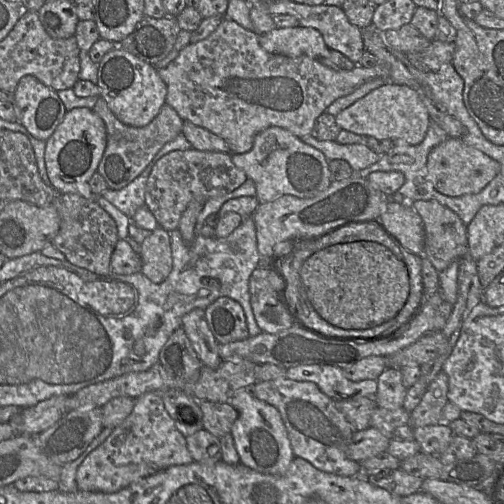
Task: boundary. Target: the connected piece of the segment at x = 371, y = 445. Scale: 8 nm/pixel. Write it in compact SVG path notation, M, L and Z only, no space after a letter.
M374 427L356 431L345 448L347 458L361 463L388 448L391 437L382 434Z

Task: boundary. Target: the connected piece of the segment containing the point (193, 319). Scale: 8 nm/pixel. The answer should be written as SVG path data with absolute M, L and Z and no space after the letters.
M195 308L182 317L181 327L189 338L193 349L203 366L211 369L218 368L223 360L219 355L219 343L210 331L205 312Z

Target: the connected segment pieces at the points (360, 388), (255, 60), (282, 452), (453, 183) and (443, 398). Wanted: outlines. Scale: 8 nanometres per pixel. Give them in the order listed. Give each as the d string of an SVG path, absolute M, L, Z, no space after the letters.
M299 365L286 370L286 377L296 381L313 382L335 402L356 400L361 397L375 397L377 380L348 380L343 370L329 365Z
M223 18L216 30L207 38L196 43L189 43L180 51L174 61L172 61L167 67L158 69L157 72L167 87L166 104L171 106L183 121L188 120L223 138L229 145L231 154L242 154L250 151L253 147L255 136L269 127L284 128L298 138L310 135L317 117L325 112L327 107L335 100L352 93L356 88L370 80L377 78L388 80L389 76L389 69L381 63L369 68L357 65L351 71L337 71L324 66L319 60L308 56L289 58L283 55L268 53L260 46L259 36L256 33L248 31L236 22L225 18Z
M249 388L238 390L229 400L238 412L231 435L243 465L264 474L283 475L295 457L286 427L279 411L272 405L257 399Z
M448 137L444 142L435 146L428 154L426 179L432 184L439 193L458 197L466 194L479 193L494 177L500 172L500 164L486 156L481 151L467 145L461 138Z
M442 370L427 386L419 404L410 413L411 428L437 425L442 422L442 410L448 402L448 376Z

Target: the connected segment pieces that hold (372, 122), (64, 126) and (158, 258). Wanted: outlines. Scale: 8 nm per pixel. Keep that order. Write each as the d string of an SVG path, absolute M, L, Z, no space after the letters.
M392 83L376 88L335 116L342 129L377 139L402 139L410 145L422 142L431 122L430 116L416 91Z
M90 108L67 111L62 122L46 142L45 163L52 187L57 193L75 193L86 199L96 199L89 180L97 171L107 144L103 120Z
M161 226L151 231L140 244L141 272L154 283L162 283L173 267L169 232Z

